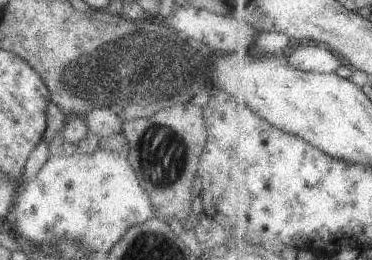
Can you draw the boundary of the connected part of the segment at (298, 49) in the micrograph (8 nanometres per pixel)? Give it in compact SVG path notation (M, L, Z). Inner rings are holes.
M317 42L295 43L287 51L290 66L316 74L335 73L341 57Z

